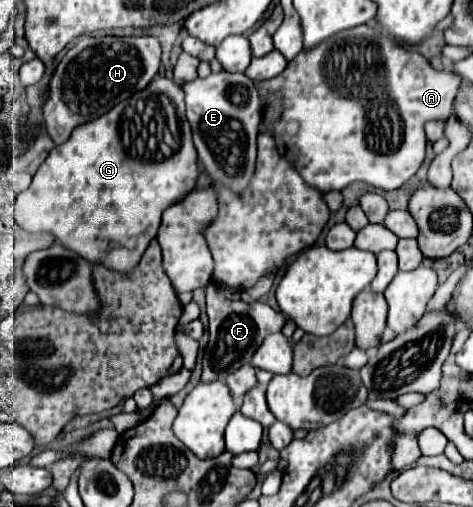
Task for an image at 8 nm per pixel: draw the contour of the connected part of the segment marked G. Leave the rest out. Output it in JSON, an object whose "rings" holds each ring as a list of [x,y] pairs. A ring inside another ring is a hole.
{"rings":[[[158,78],[148,88],[116,104],[108,114],[82,124],[64,144],[52,148],[34,174],[32,184],[16,198],[16,222],[28,232],[52,232],[66,248],[72,248],[90,262],[128,272],[156,236],[162,212],[192,192],[198,176],[198,156],[186,120],[184,90],[168,78]],[[158,120],[164,120],[162,144],[156,136]]]}

